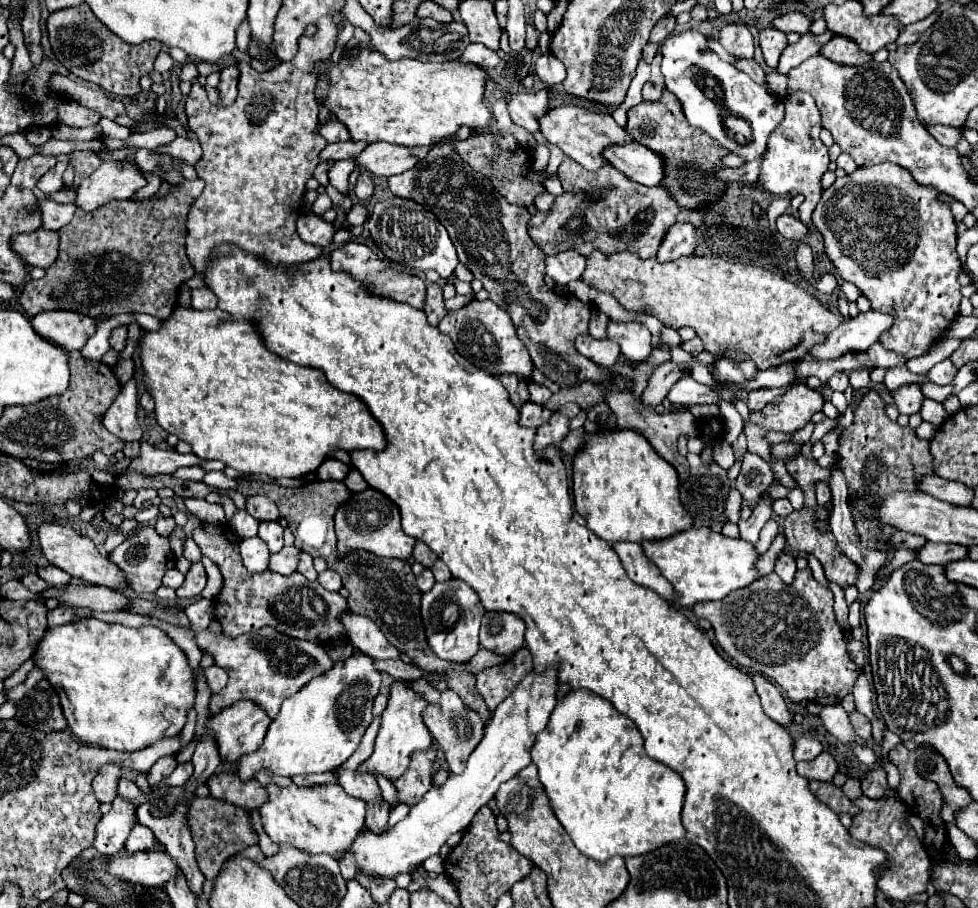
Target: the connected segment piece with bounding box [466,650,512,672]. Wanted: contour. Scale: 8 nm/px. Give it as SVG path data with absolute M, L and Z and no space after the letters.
M480 650L470 662L466 662L466 668L468 668L468 672L478 672L482 668L488 668L488 666L494 666L494 664L500 664L500 662L506 662L508 658L512 658L512 654L510 656L498 656L494 652Z

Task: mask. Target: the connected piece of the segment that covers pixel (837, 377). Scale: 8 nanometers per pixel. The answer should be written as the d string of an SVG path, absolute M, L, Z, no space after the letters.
M836 372L834 376L830 376L828 386L830 386L832 390L840 390L840 392L844 392L846 386L848 386L848 374L846 374L846 372Z

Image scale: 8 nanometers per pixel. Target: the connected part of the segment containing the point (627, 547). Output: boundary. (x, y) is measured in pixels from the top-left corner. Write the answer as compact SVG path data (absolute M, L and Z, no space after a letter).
M620 542L620 544L614 544L612 550L618 554L624 570L632 582L652 588L666 600L670 600L670 596L674 596L674 592L670 592L670 584L666 584L666 580L662 580L662 574L658 572L658 568L654 568L654 564L650 564L646 560L640 544Z

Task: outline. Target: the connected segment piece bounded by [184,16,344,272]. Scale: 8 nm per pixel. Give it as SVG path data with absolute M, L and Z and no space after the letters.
M320 18L316 22L314 36L300 36L298 52L292 60L282 62L272 72L258 74L250 64L238 62L240 68L240 84L238 96L234 104L228 106L212 106L206 98L206 90L198 84L192 84L192 90L184 102L184 110L188 116L188 128L198 136L202 146L202 158L198 160L196 174L204 180L202 194L192 202L188 218L186 218L186 254L196 272L206 268L206 258L212 248L218 244L236 244L242 250L264 256L270 264L302 264L310 258L318 258L322 248L306 244L296 232L296 220L300 216L306 192L306 180L312 178L320 152L328 144L316 132L318 120L318 102L314 96L316 74L314 66L326 60L334 52L334 42L344 26L334 22L332 18Z

